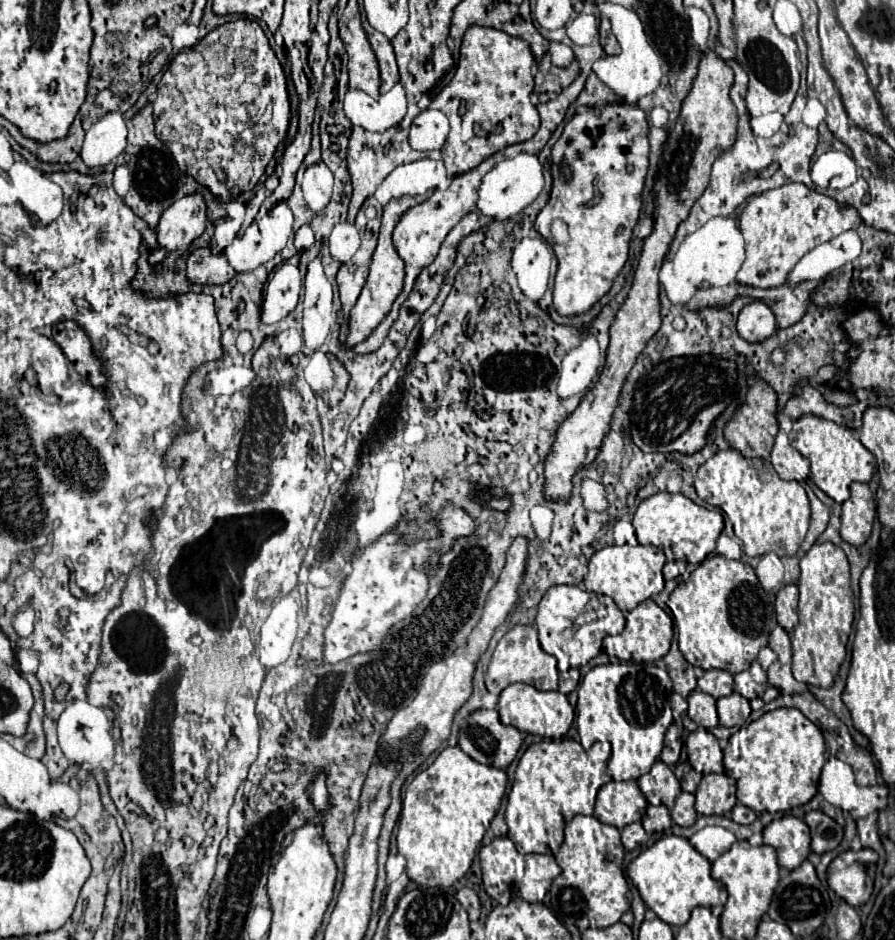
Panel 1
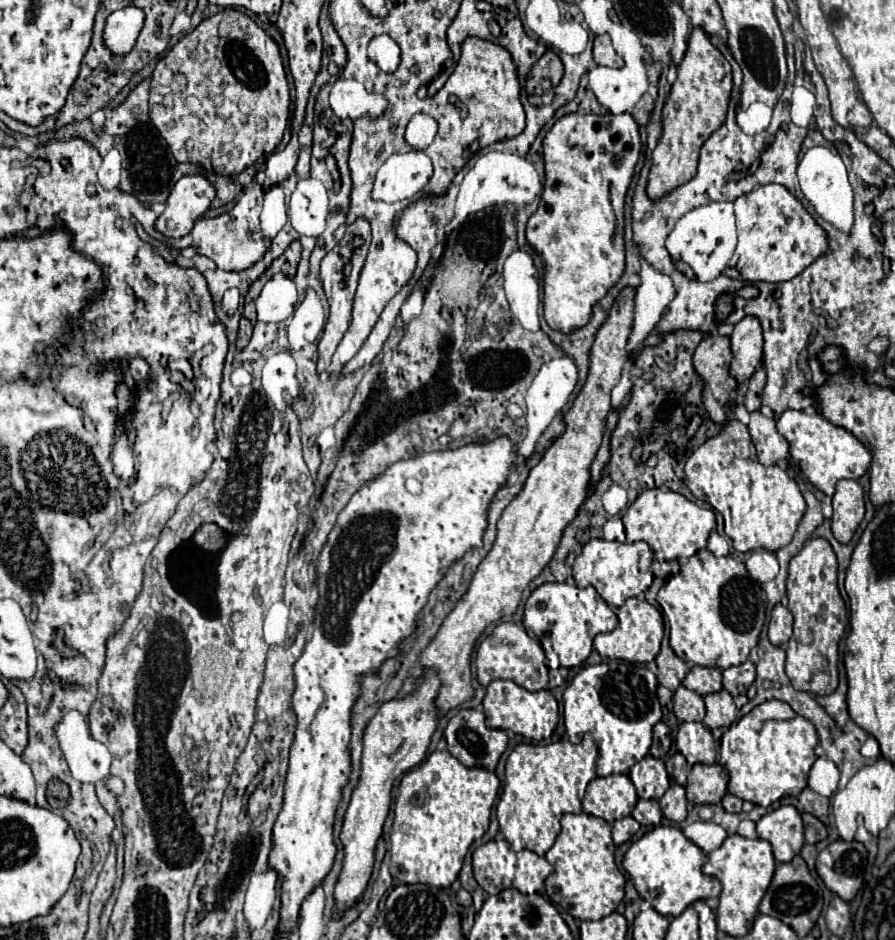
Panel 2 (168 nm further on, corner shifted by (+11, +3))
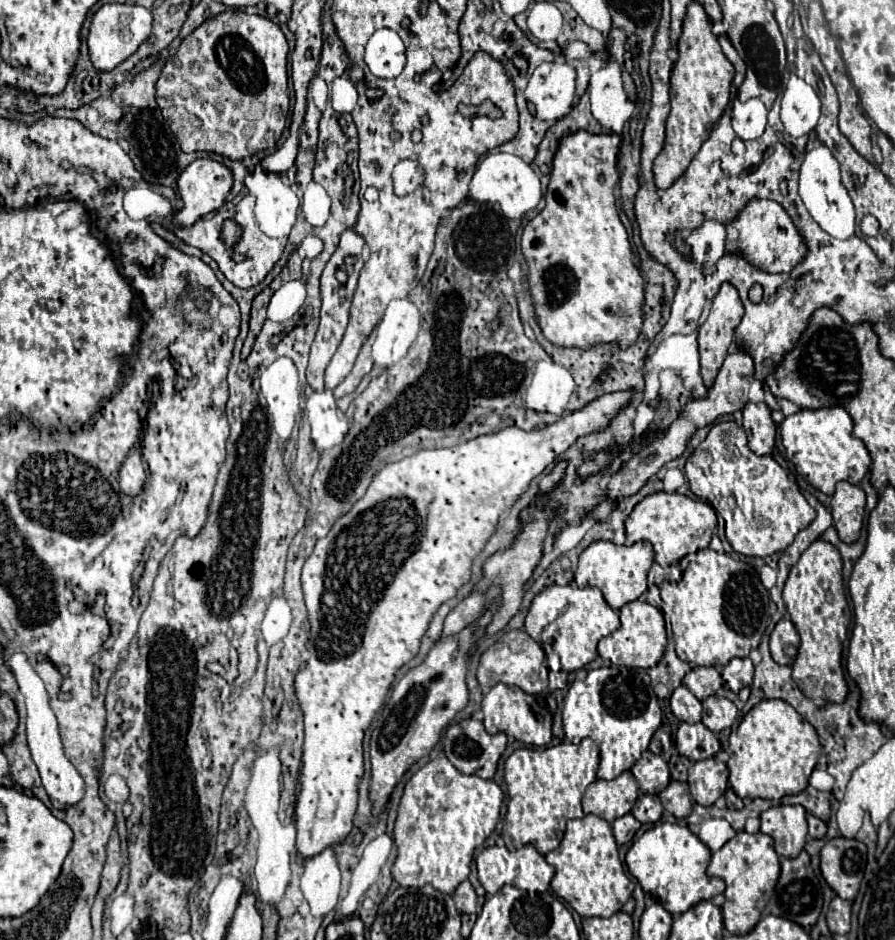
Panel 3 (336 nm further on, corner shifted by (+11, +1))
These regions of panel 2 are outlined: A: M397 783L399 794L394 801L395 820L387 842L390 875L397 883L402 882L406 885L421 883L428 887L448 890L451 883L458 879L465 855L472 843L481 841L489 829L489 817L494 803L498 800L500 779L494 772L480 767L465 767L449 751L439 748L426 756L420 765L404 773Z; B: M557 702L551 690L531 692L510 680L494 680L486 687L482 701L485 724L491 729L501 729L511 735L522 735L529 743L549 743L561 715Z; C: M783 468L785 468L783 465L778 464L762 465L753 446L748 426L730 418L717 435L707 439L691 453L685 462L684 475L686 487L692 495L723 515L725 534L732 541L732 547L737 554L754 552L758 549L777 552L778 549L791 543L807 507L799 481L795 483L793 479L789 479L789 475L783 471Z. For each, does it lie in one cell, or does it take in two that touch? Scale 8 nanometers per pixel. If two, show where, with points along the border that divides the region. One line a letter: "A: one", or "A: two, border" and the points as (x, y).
A: one
B: one
C: one

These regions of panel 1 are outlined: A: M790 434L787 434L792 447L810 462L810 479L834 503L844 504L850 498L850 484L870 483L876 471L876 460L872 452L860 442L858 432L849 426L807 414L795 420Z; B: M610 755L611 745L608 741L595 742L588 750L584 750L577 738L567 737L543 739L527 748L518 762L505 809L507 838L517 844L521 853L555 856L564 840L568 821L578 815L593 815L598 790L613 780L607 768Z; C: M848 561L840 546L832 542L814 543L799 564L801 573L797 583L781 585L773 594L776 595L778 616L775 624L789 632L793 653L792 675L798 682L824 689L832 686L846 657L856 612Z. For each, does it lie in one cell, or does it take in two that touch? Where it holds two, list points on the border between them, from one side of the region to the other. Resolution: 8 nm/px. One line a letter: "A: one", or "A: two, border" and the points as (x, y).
A: one
B: one
C: two, border (797, 583), (798, 619), (791, 633)

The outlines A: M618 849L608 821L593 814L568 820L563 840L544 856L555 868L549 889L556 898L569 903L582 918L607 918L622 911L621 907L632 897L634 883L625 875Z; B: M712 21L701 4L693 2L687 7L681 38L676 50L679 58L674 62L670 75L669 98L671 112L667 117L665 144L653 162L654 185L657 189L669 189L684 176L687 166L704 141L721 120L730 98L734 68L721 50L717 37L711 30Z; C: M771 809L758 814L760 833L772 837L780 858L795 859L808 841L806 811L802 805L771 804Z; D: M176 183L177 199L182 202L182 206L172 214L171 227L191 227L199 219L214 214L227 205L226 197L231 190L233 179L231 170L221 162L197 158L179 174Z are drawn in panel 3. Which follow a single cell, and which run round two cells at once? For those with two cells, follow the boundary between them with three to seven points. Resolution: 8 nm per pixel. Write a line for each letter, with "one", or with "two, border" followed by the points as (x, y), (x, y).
A: one
B: one
C: one
D: one

